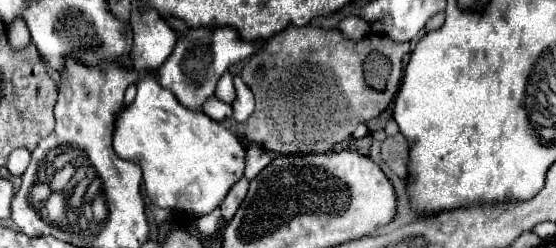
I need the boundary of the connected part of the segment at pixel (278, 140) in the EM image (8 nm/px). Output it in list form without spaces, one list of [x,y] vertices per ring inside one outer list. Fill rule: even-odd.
[[[290,24],[286,30],[270,36],[264,44],[262,54],[254,54],[248,64],[242,68],[240,76],[250,86],[256,96],[256,110],[246,122],[236,124],[236,136],[246,142],[258,144],[272,154],[318,154],[328,152],[336,142],[346,140],[360,122],[368,122],[376,118],[394,98],[400,78],[402,78],[402,58],[410,52],[408,42],[392,42],[380,34],[368,34],[358,42],[346,40],[338,30],[324,30],[314,26],[294,26]],[[370,50],[378,50],[380,54],[392,60],[392,74],[386,84],[386,90],[376,92],[366,86],[362,76],[362,62],[370,54]],[[258,68],[266,68],[266,78],[256,80],[254,74]]]

